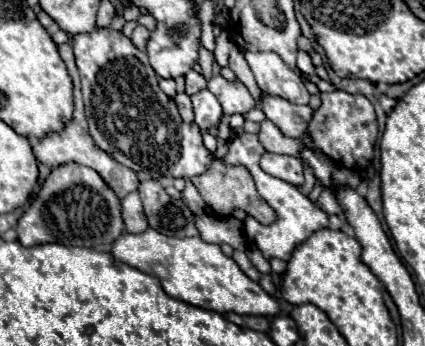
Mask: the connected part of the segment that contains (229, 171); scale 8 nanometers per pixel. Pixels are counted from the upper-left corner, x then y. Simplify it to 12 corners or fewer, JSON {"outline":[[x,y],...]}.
{"outline":[[214,160],[192,178],[218,216],[242,208],[260,224],[276,212],[256,194],[246,168]]}

